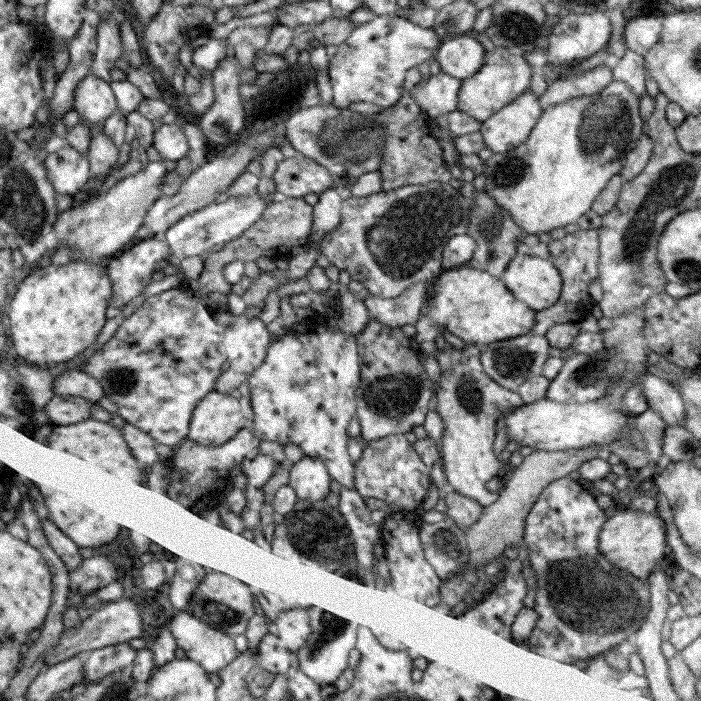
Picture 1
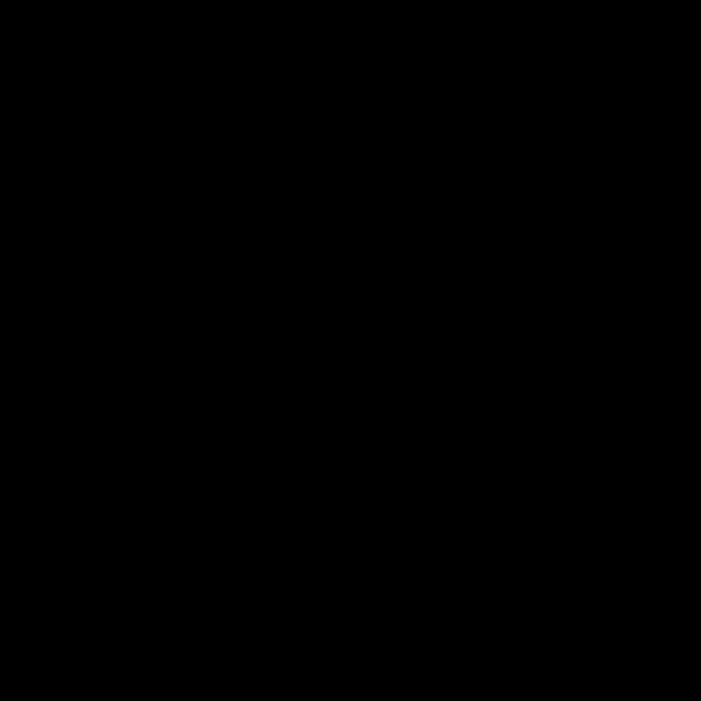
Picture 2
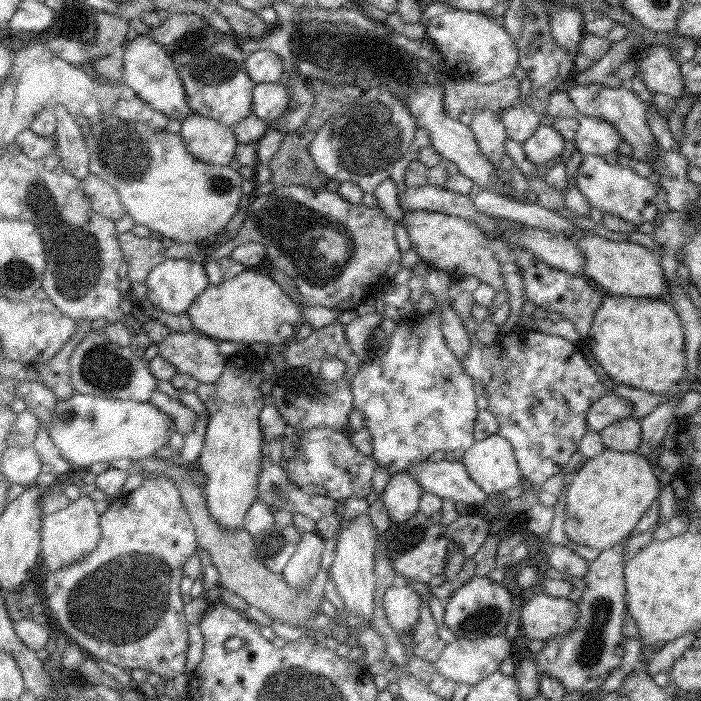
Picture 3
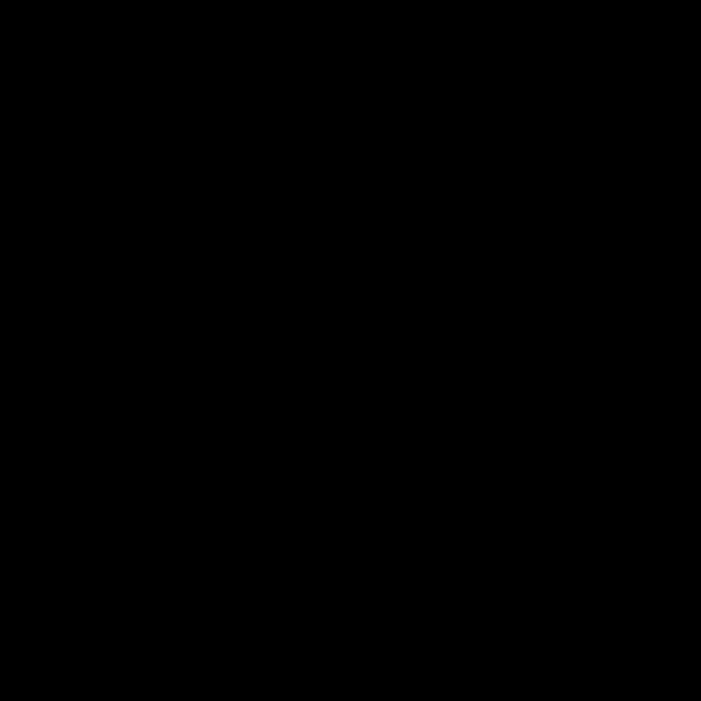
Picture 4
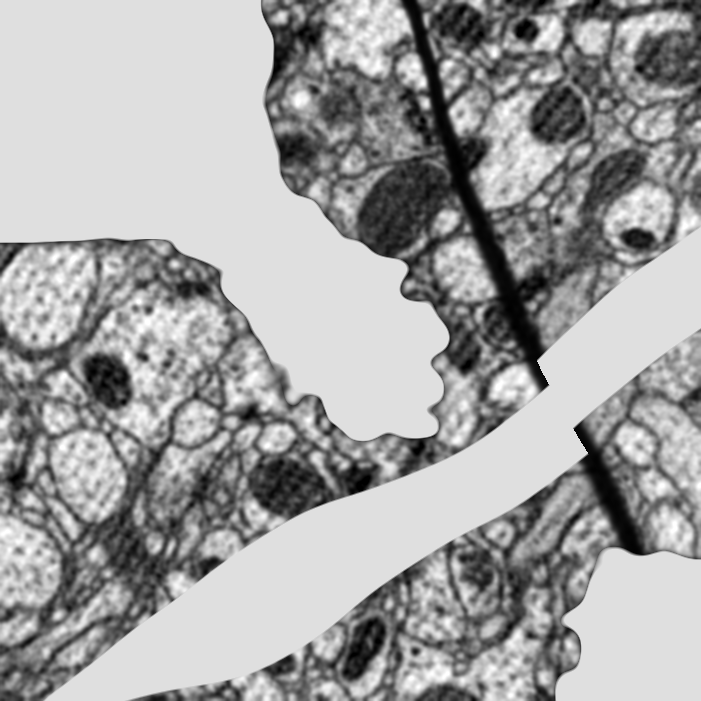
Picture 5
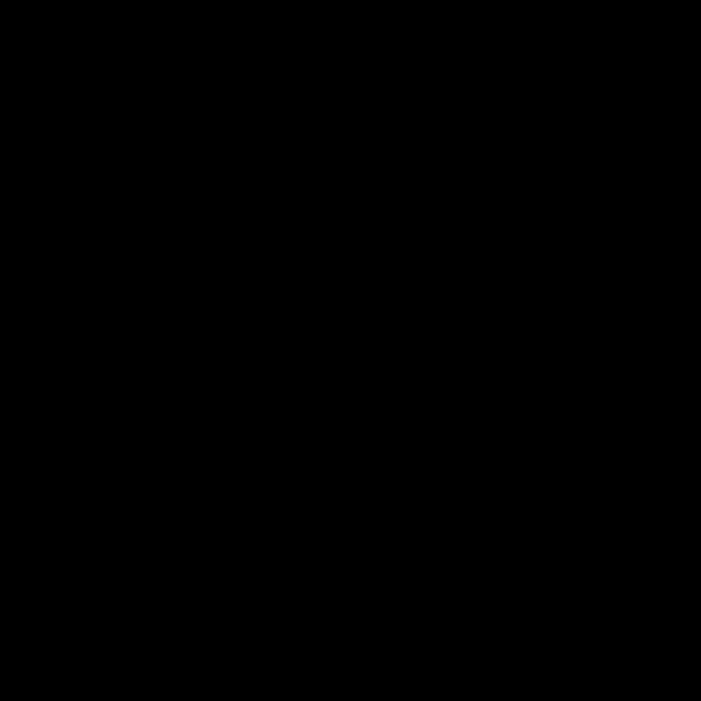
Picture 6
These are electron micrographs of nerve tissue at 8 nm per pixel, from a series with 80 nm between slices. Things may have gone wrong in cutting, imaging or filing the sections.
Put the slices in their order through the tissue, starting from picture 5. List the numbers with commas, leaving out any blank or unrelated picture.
5, 1, 3

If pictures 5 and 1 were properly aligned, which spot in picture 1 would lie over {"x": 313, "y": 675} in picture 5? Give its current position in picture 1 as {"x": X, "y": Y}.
{"x": 260, "y": 627}

